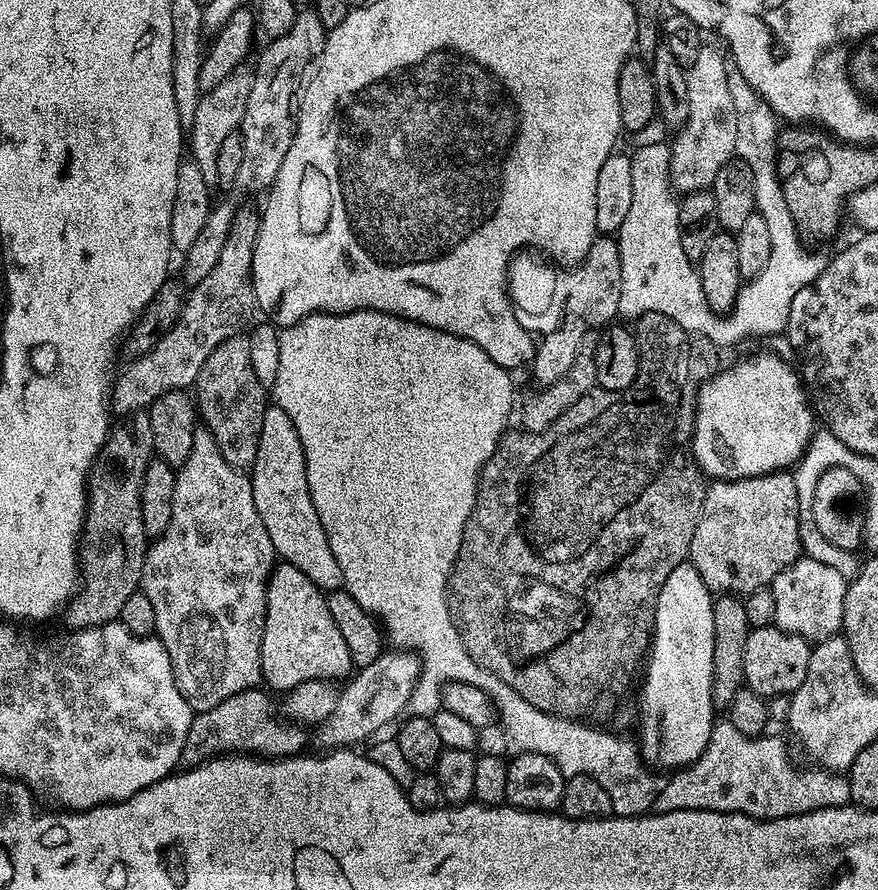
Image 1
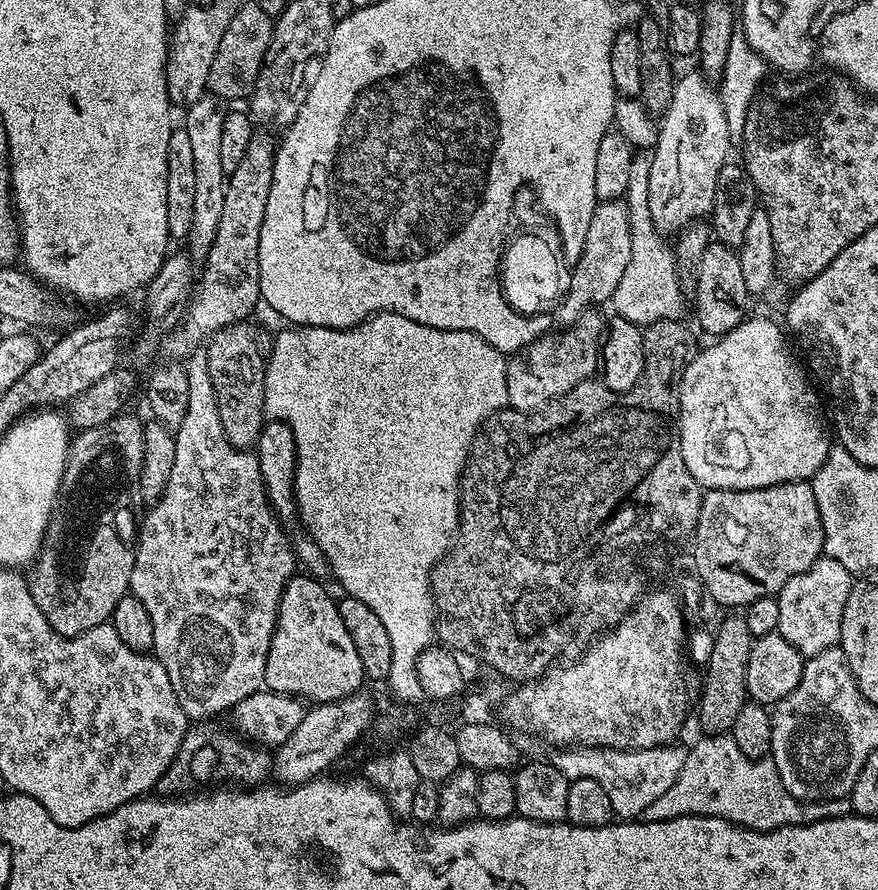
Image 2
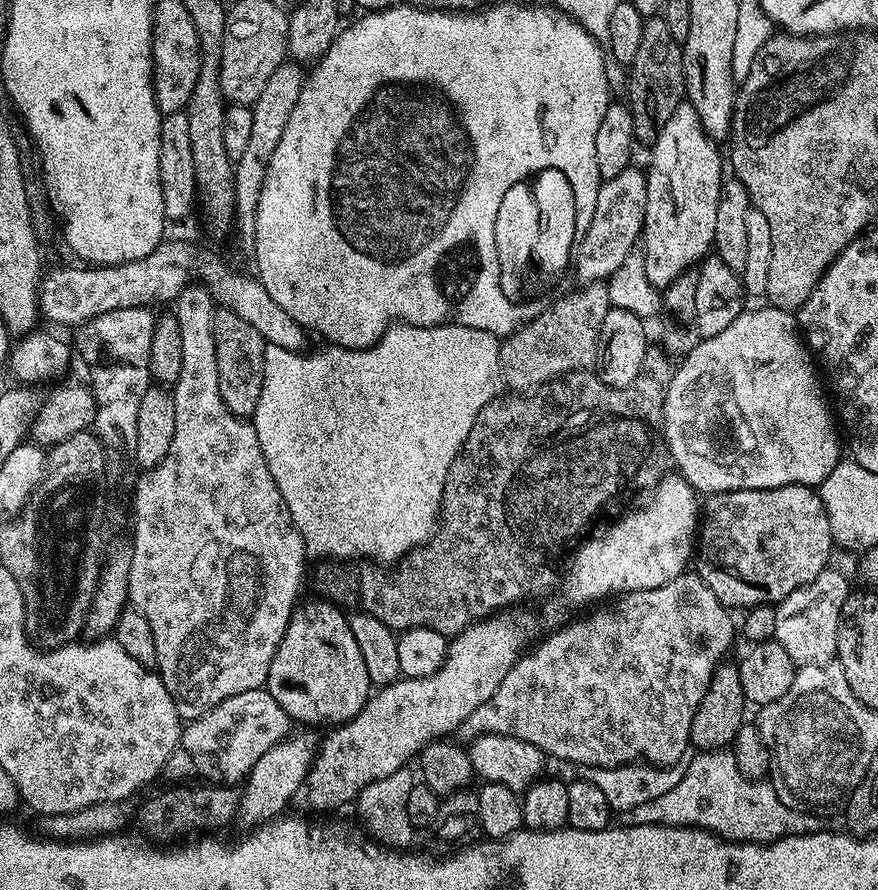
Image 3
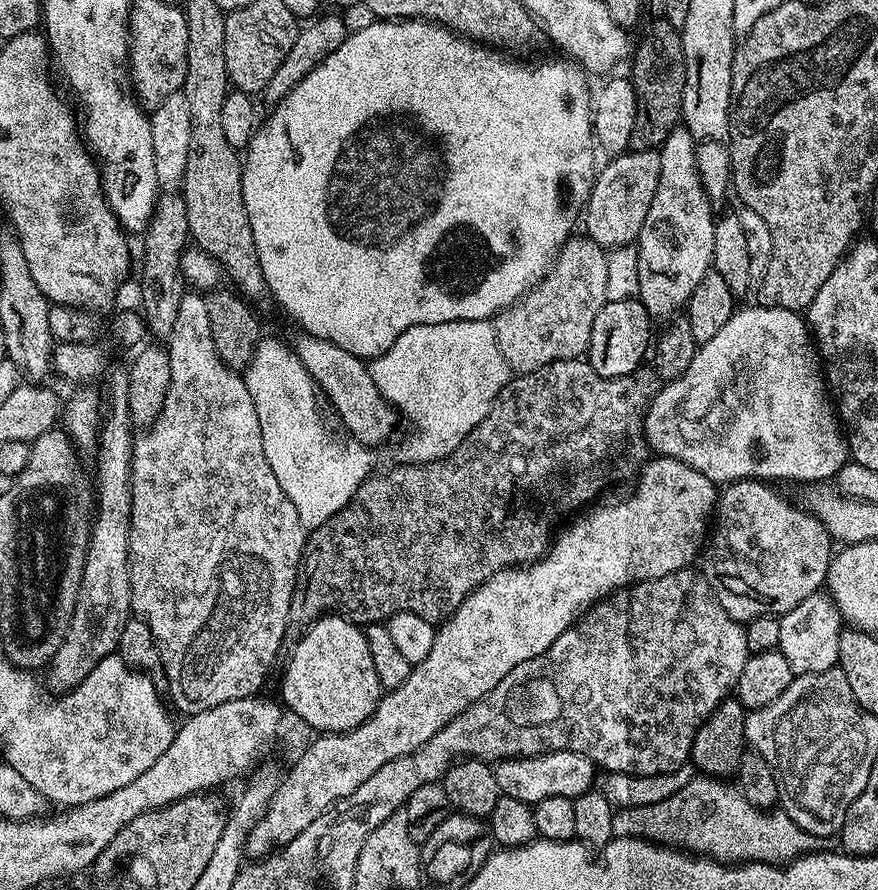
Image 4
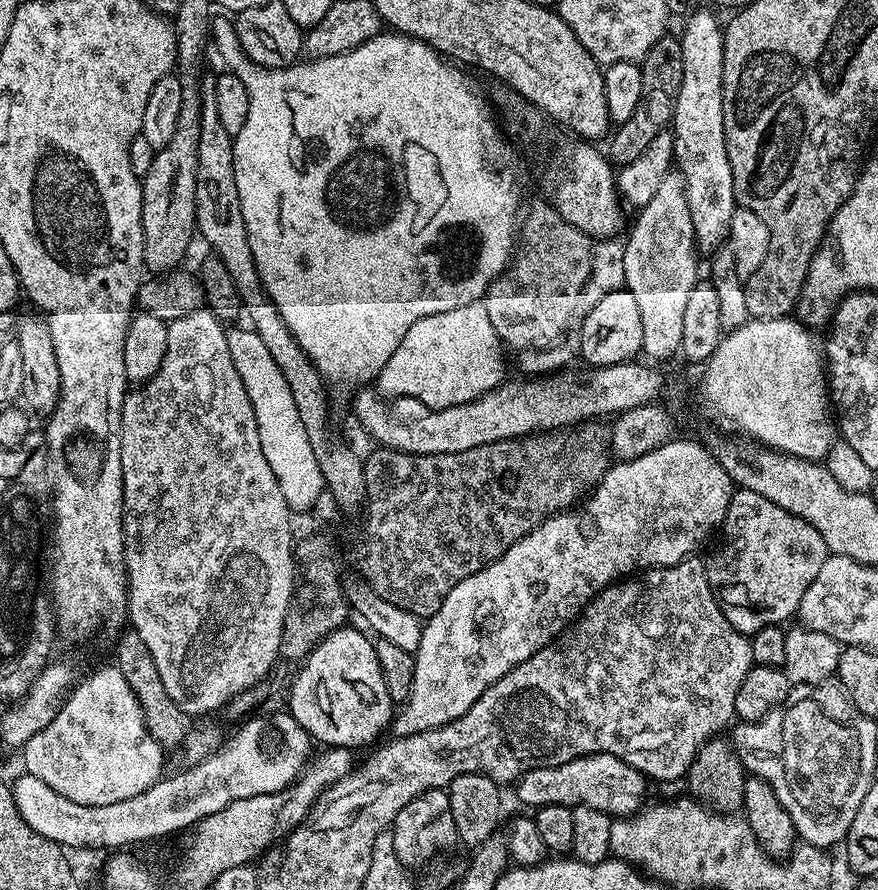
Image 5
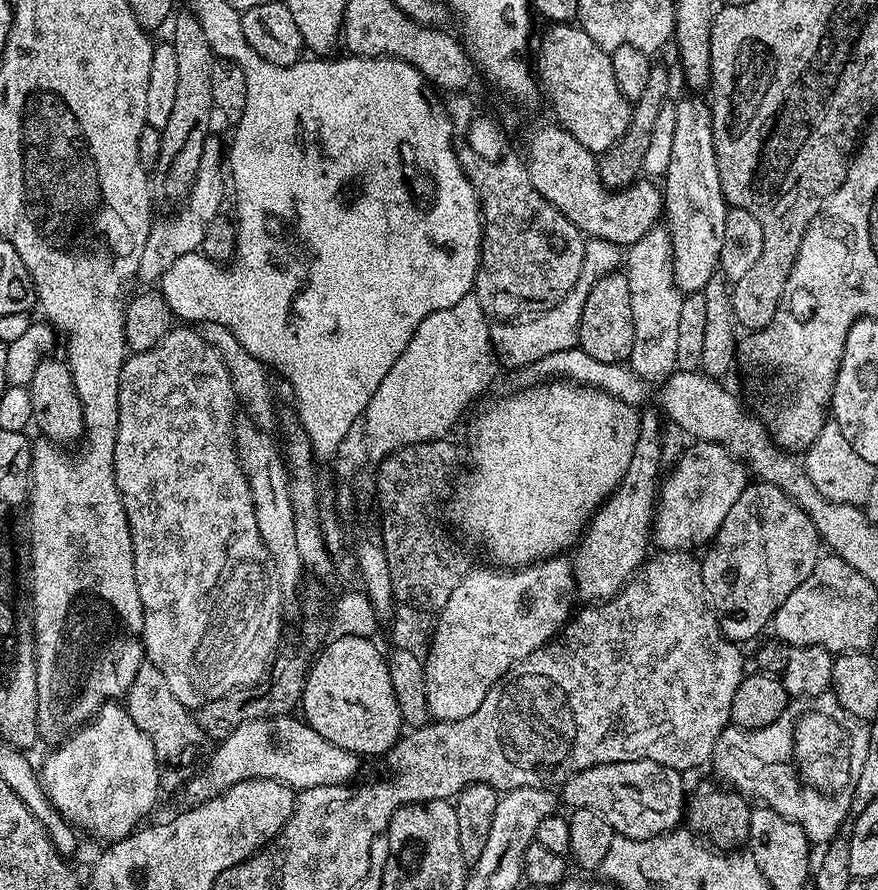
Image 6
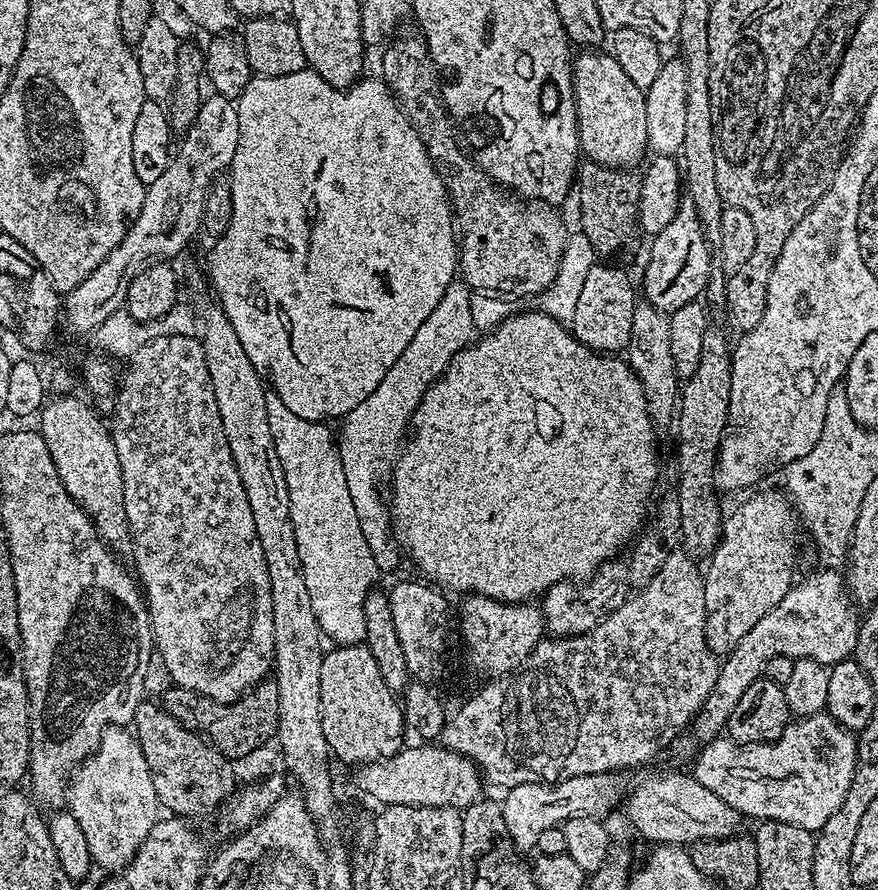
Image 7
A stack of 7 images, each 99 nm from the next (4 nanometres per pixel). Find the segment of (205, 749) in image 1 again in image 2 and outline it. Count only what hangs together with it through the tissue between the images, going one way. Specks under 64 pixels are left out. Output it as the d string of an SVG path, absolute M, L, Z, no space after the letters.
M209 718L193 723L189 727L188 733L182 738L182 746L178 754L170 762L166 774L158 778L154 792L160 798L183 798L189 794L195 793L196 788L201 784L201 789L208 790L213 786L239 786L241 789L255 788L263 785L267 776L273 775L272 758L273 753L267 747L257 746L253 741L243 737L239 732L233 730L227 723L216 724L215 719Z

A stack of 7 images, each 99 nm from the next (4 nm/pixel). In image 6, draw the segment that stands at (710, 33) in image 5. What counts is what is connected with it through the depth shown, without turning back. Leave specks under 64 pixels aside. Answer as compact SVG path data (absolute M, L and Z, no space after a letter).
M692 94L689 100L675 101L674 146L670 153L670 166L662 177L663 215L666 217L666 227L672 239L672 281L684 294L703 292L706 282L710 282L710 278L717 275L726 214L730 207L724 198L722 182L718 174L712 133L712 110L707 99L699 100L696 96L699 95Z

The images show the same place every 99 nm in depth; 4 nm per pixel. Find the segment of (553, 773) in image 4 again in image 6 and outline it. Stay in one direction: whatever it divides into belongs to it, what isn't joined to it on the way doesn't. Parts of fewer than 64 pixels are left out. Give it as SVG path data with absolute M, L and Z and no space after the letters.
M631 760L630 762L610 762L609 764L599 764L593 768L582 770L574 774L562 785L562 800L568 803L569 809L585 808L594 810L601 818L606 818L610 822L613 833L635 840L645 840L661 836L667 832L674 832L682 824L682 813L686 808L685 793L680 793L681 773L672 768L662 766L658 762L649 760Z

